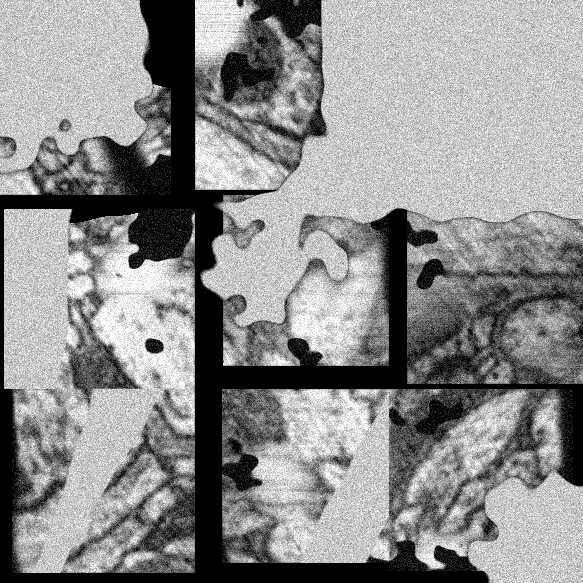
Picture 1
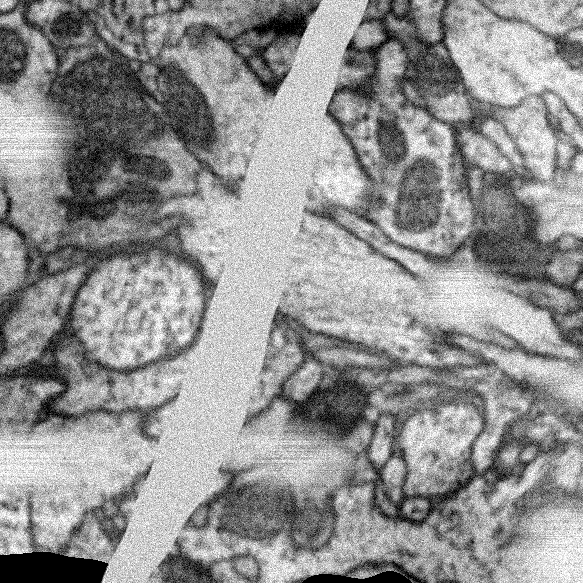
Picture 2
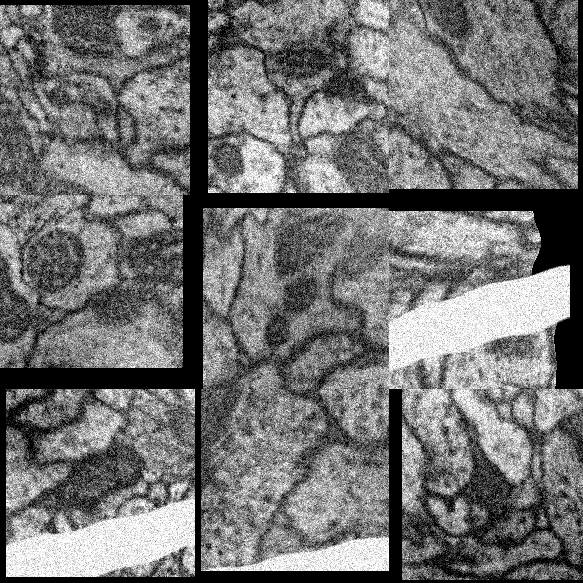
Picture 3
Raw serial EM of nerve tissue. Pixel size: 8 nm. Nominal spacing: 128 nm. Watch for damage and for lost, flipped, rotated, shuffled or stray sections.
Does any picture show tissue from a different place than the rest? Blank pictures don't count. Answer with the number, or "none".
none

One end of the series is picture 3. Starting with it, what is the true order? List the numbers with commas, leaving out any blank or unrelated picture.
3, 2, 1

